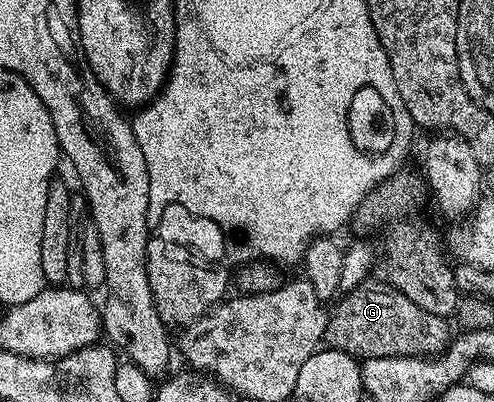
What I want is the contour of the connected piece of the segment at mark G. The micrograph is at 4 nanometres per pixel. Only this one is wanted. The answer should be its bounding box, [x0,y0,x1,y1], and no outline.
[324,281,454,361]

